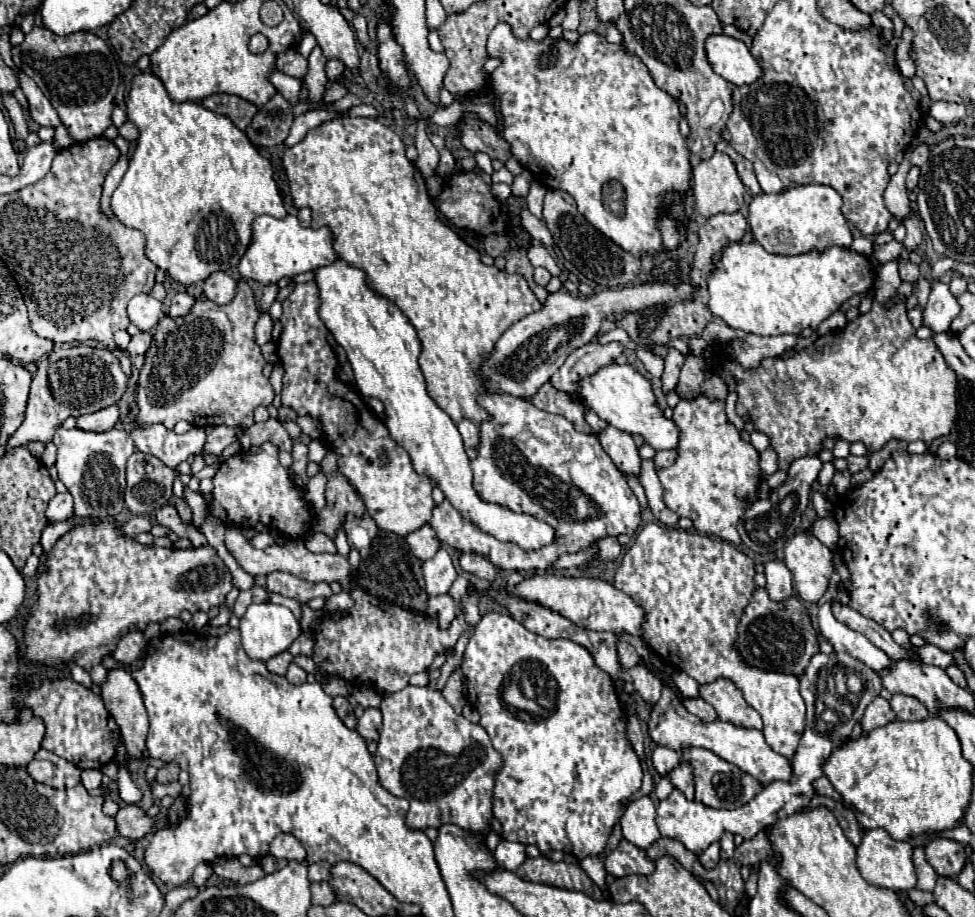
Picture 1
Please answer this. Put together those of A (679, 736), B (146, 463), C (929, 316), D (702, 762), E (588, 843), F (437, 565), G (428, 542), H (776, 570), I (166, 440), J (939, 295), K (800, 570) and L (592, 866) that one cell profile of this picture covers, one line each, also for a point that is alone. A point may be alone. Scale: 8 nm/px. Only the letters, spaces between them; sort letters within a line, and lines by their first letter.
A
B
C J
D
E
F
G
H
I
K
L

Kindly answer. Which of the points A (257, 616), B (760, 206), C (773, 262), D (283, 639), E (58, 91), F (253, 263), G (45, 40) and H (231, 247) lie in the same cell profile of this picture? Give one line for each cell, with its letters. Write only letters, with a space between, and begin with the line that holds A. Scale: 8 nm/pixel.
A D
B
C
E G
F
H

